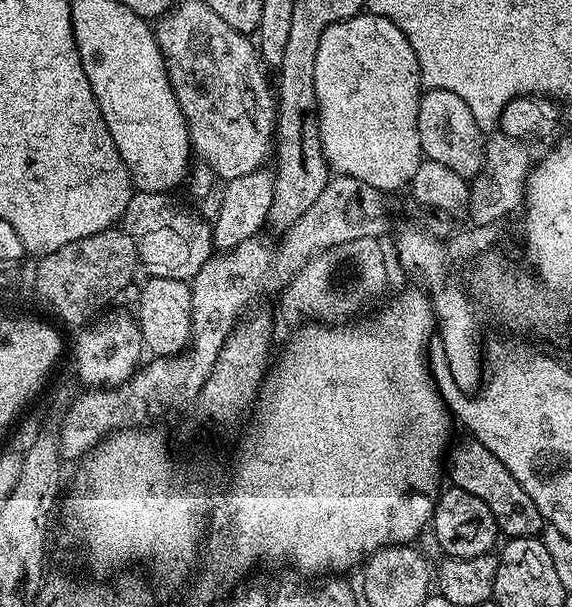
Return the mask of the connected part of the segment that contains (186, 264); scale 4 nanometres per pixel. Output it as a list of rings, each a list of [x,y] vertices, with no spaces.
[[[135,191],[125,206],[120,222],[122,229],[136,246],[139,263],[157,278],[180,279],[188,282],[194,278],[213,255],[213,229],[211,223],[194,216],[182,208],[169,193]]]

